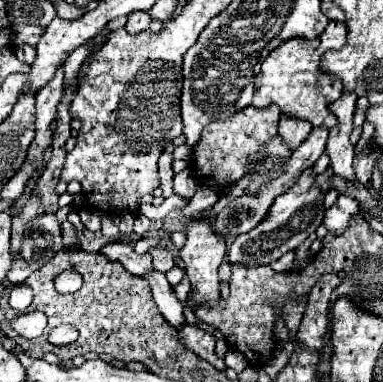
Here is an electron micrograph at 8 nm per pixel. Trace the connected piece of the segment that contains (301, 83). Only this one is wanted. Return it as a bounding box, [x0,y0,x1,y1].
[253,21,347,129]

